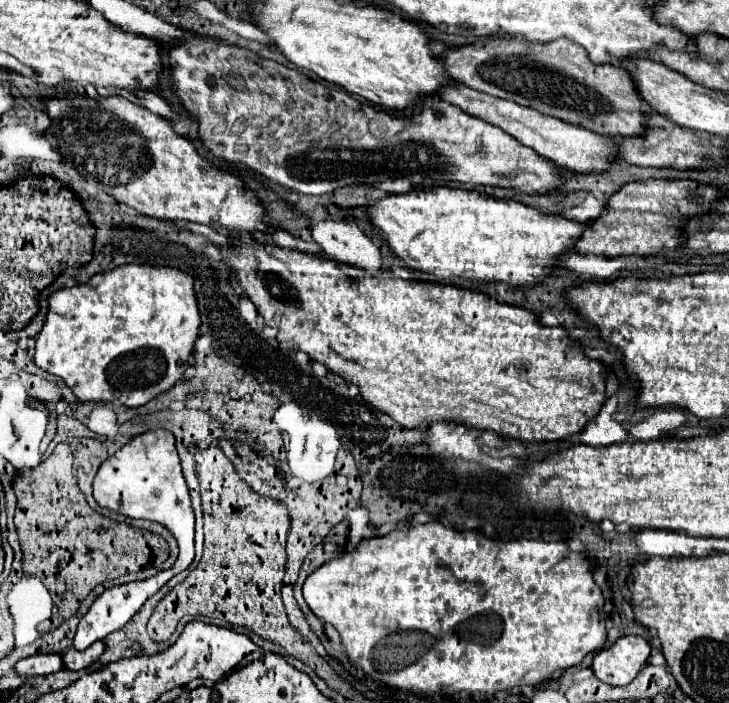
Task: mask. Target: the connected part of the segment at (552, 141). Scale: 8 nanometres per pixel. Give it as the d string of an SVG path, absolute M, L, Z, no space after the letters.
M451 85L449 89L445 89L445 93L441 93L441 101L447 101L463 109L469 115L475 115L491 125L501 127L503 131L513 135L523 145L537 151L541 157L547 157L573 171L581 171L581 173L591 173L591 171L601 171L601 169L605 171L615 161L615 147L609 137L597 135L577 125L569 125L565 121L557 121L555 117L545 117L543 113L537 113L537 109L529 109L507 99L489 97L487 93L477 93L475 89L469 89L465 85L459 85L457 89L453 89Z

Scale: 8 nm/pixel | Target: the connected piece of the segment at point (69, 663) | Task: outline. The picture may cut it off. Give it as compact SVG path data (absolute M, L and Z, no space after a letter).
M103 641L93 643L93 645L91 645L89 649L85 649L85 651L77 651L77 649L71 647L69 651L63 653L63 667L69 669L69 671L85 669L85 667L89 667L91 663L95 663L95 661L101 657L103 649L105 649Z

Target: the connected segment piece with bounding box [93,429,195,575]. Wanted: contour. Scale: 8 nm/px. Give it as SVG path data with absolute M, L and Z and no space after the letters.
M155 429L133 437L133 441L123 445L117 453L113 453L107 461L101 463L101 469L97 471L97 477L93 481L93 497L101 507L121 513L125 517L173 517L171 535L177 539L179 545L179 557L171 567L173 575L185 571L191 565L195 557L195 517L189 487L183 477L181 461L175 449L173 433L165 429Z

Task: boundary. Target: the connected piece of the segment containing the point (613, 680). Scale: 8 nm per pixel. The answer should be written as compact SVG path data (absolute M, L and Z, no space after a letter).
M619 637L611 647L601 649L593 657L591 669L607 685L629 685L647 663L649 653L651 647L643 637Z

